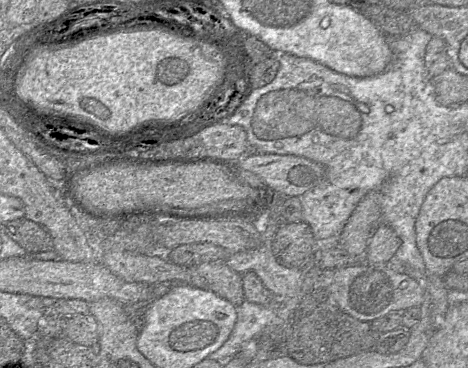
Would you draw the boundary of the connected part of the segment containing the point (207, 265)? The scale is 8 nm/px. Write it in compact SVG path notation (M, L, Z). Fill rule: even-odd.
M214 260L209 262L203 262L196 266L183 266L188 267L187 269L187 282L180 282L180 283L188 283L194 287L209 290L217 294L218 296L228 300L232 303L235 307L240 305L244 300L244 292L243 292L243 285L242 285L242 274L239 274L232 270L224 260Z

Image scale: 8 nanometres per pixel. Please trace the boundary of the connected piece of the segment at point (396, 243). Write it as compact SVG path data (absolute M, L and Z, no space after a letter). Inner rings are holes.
M380 223L369 241L365 253L365 262L385 264L393 257L401 244L394 230L385 223Z

